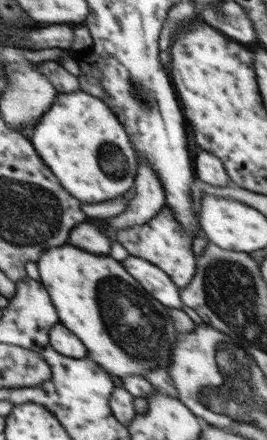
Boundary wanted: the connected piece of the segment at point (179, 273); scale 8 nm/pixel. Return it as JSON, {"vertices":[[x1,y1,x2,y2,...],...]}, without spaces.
{"vertices":[[167,206,148,222,128,226,118,232,118,242,130,255,147,260,161,268,179,288,188,287,197,272,197,259,192,251,193,239,194,235,185,230,185,225,177,220,176,214]]}

